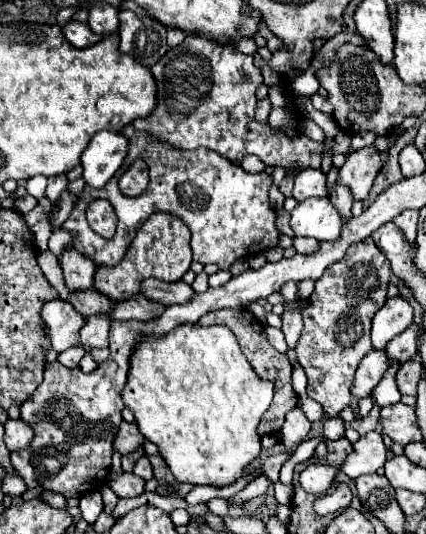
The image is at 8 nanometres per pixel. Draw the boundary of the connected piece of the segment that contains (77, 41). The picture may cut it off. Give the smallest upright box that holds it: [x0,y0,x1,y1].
[62,21,102,49]

